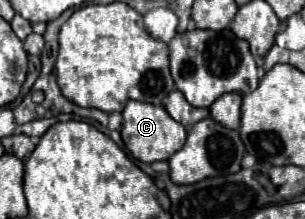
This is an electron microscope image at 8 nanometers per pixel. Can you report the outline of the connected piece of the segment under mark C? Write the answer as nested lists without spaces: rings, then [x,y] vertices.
[[[130,100],[126,104],[126,108],[122,110],[122,118],[124,118],[122,130],[120,130],[122,140],[128,148],[128,152],[144,164],[152,164],[152,162],[158,162],[158,160],[168,160],[186,142],[184,126],[178,124],[176,120],[172,120],[162,106]]]

